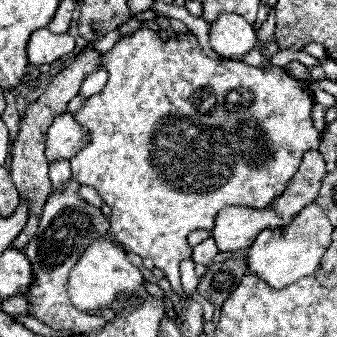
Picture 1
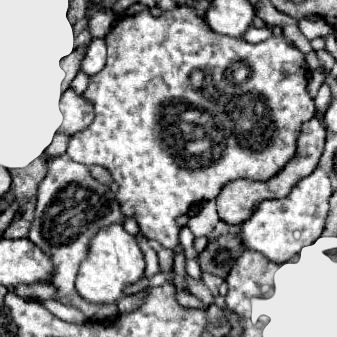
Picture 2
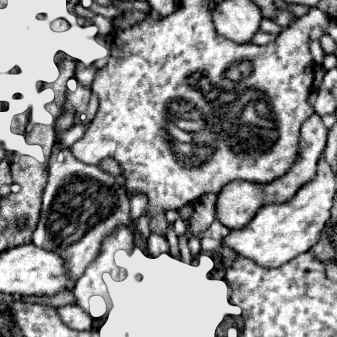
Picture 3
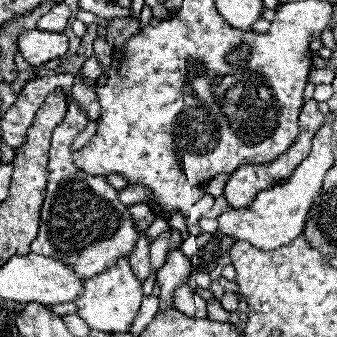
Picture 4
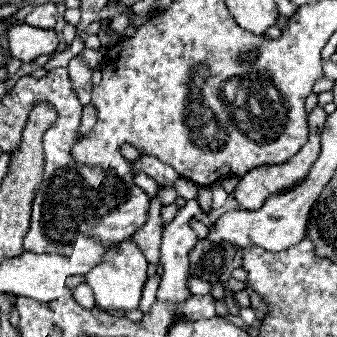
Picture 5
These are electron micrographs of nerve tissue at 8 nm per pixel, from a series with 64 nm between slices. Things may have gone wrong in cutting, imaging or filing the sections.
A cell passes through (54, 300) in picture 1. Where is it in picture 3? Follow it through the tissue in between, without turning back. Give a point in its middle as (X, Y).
(81, 206)

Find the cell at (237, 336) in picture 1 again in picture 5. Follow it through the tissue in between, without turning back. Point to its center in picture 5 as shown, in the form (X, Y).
(313, 305)

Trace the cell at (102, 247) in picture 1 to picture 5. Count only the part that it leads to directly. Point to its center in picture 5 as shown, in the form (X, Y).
(118, 281)

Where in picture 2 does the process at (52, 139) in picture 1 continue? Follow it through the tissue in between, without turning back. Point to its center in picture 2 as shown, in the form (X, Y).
(70, 114)

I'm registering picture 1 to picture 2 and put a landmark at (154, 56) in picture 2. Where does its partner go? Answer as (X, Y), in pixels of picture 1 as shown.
(159, 73)

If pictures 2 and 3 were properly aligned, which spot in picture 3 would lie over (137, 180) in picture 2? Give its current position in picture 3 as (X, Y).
(138, 174)

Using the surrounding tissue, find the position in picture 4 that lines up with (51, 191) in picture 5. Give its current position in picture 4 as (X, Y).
(59, 193)

